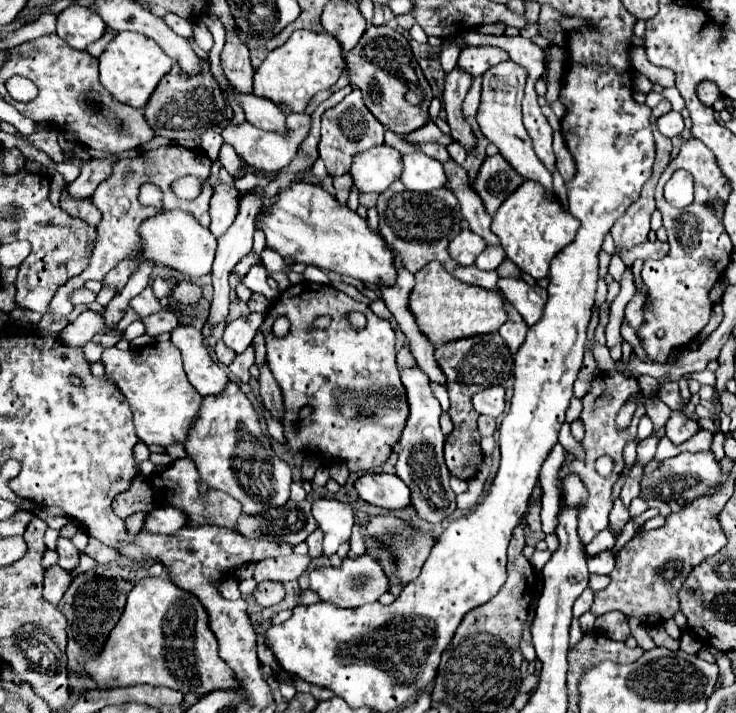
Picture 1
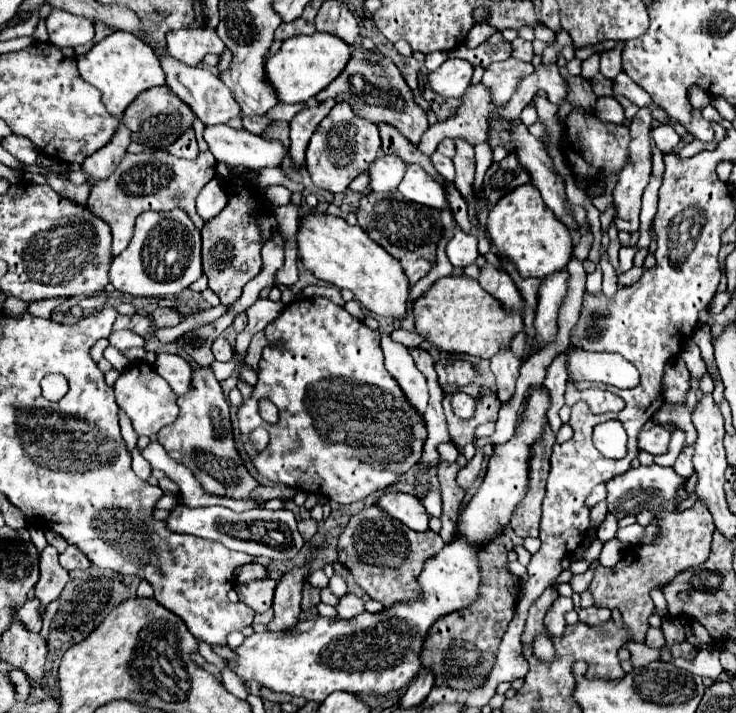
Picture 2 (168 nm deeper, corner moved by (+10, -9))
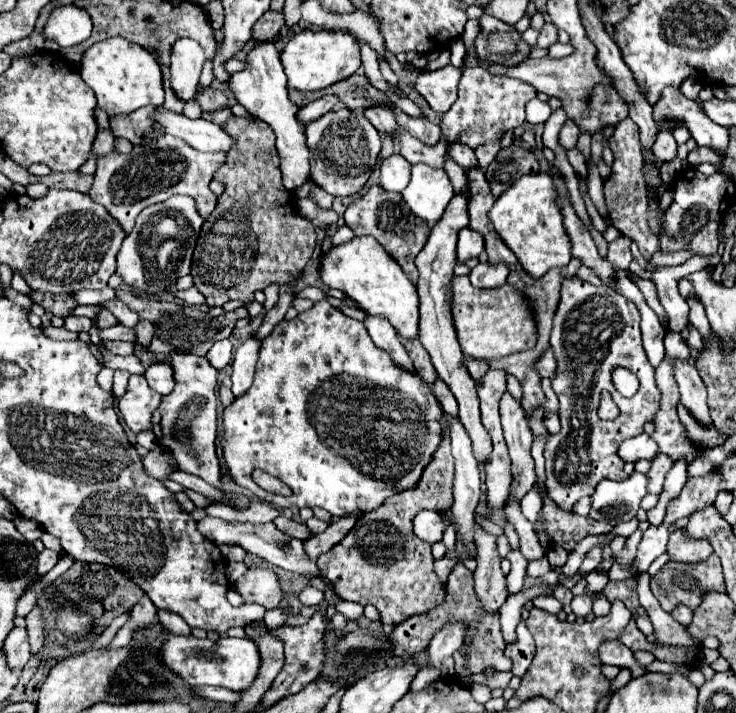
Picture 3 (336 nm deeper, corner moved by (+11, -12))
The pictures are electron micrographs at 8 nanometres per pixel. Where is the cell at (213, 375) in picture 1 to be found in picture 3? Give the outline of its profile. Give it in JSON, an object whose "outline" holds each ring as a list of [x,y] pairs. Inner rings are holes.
{"outline":[[[157,362],[151,364],[145,372],[145,378],[149,386],[161,394],[169,394],[175,388],[175,378],[173,378],[173,368],[167,362]]]}

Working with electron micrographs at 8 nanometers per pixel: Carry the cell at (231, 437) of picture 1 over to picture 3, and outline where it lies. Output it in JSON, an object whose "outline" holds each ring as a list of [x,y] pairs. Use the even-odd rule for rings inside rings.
{"outline":[[[173,354],[171,366],[175,370],[175,390],[161,400],[161,408],[153,414],[159,446],[171,450],[179,470],[203,478],[207,484],[221,488],[219,458],[215,452],[217,438],[217,370],[209,364],[207,358],[193,354]]]}

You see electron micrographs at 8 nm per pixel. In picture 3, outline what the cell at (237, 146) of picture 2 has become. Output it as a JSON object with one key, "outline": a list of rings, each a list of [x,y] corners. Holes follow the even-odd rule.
{"outline":[[[157,110],[155,120],[161,122],[167,134],[173,134],[181,140],[185,140],[189,146],[201,150],[201,152],[229,152],[235,144],[235,138],[229,136],[221,126],[197,118],[189,120],[187,116],[173,114],[169,110]]]}

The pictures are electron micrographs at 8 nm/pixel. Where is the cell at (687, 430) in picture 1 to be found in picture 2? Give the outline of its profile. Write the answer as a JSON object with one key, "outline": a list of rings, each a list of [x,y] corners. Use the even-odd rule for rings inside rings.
{"outline":[[[654,425],[648,431],[642,431],[638,437],[638,449],[640,451],[648,451],[652,455],[662,455],[668,447],[670,441],[670,431],[666,431],[660,425]]]}

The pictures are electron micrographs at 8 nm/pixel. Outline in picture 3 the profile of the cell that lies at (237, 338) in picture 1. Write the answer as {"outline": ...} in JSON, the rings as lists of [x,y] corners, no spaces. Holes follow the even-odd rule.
{"outline":[[[221,340],[221,342],[213,344],[213,348],[207,352],[207,360],[209,360],[217,370],[223,370],[225,366],[229,366],[231,360],[233,360],[231,342],[229,342],[229,340]]]}

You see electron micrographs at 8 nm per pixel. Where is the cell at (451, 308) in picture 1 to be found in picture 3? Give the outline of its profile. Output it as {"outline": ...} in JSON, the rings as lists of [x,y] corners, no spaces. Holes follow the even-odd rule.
{"outline":[[[453,276],[451,290],[453,326],[465,356],[489,362],[535,346],[537,330],[533,324],[533,316],[529,314],[529,304],[525,304],[521,296],[517,296],[517,292],[509,288],[509,284],[495,290],[479,290],[471,286],[467,276]]]}

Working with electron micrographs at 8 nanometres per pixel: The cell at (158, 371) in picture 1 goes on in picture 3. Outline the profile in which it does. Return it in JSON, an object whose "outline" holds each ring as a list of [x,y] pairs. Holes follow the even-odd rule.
{"outline":[[[131,376],[127,390],[121,398],[117,398],[119,410],[123,414],[125,424],[133,434],[141,434],[153,430],[153,412],[161,404],[161,394],[151,390],[145,376]]]}

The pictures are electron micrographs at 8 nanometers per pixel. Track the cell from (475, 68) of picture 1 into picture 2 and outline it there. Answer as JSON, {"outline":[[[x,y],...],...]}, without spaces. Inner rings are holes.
{"outline":[[[446,59],[436,71],[428,75],[434,93],[444,99],[458,99],[464,95],[472,79],[472,65],[464,59]]]}

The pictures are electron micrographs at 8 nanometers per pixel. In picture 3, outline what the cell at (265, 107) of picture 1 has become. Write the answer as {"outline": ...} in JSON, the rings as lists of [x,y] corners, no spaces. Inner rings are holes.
{"outline":[[[207,86],[207,88],[201,88],[197,92],[195,100],[197,100],[197,104],[201,106],[203,112],[211,114],[211,112],[217,112],[217,110],[225,108],[227,102],[229,102],[229,96],[225,92],[221,92],[221,90],[213,90],[211,86]]]}

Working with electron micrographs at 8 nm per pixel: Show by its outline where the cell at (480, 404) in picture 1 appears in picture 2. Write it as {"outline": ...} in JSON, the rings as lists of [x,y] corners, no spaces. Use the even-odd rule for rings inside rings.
{"outline":[[[460,391],[460,393],[454,393],[454,397],[452,397],[452,409],[454,409],[456,417],[460,417],[460,419],[472,419],[476,403],[474,403],[474,399],[470,395],[466,395],[466,393]]]}

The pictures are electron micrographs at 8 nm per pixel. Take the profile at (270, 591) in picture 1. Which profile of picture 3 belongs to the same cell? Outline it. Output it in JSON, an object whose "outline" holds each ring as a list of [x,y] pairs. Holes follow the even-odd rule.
{"outline":[[[251,568],[243,578],[235,582],[235,590],[243,596],[245,602],[261,604],[265,610],[279,606],[283,598],[283,590],[275,572],[267,568]]]}

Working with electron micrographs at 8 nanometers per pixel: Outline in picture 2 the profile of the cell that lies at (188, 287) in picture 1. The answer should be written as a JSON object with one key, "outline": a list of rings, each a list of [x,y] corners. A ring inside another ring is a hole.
{"outline":[[[154,309],[152,313],[152,323],[154,323],[154,329],[160,329],[160,327],[174,327],[182,321],[182,315],[176,313],[174,309]]]}

